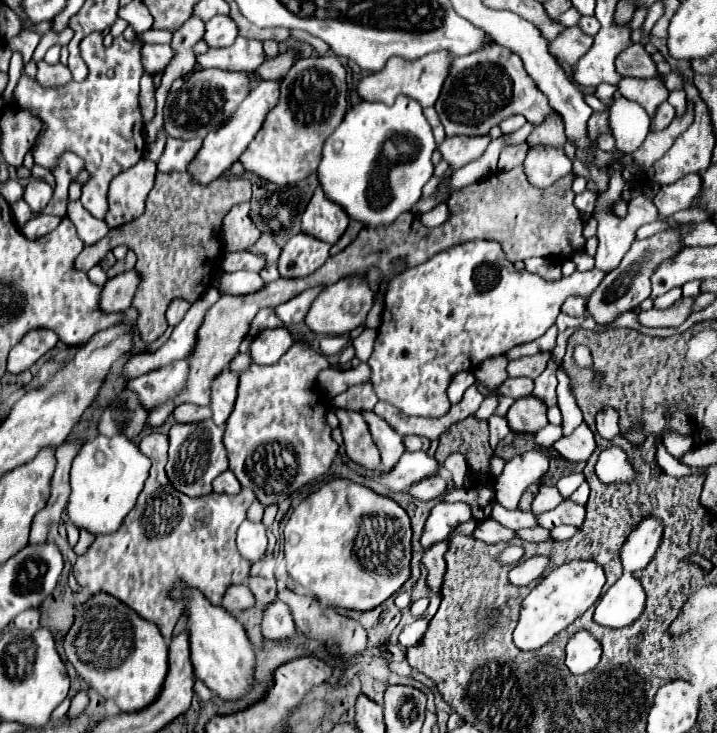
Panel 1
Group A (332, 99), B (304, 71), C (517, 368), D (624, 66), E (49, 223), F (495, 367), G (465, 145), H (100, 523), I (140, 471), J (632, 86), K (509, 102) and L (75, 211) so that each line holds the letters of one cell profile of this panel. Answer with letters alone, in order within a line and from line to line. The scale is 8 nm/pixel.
A B
C
D
E
F
G
H I
J
K
L

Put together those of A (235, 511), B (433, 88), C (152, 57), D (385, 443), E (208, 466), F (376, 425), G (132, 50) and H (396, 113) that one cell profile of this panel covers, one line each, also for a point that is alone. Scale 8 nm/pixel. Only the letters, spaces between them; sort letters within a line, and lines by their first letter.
A
B
C
D F
E
G
H

